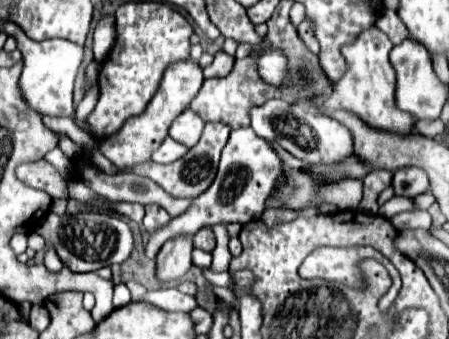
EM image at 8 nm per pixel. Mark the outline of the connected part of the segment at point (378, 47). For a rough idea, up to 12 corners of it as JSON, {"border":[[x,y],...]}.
{"border":[[369,28],[343,48],[345,76],[317,114],[349,110],[409,134],[395,106],[393,44]]}

